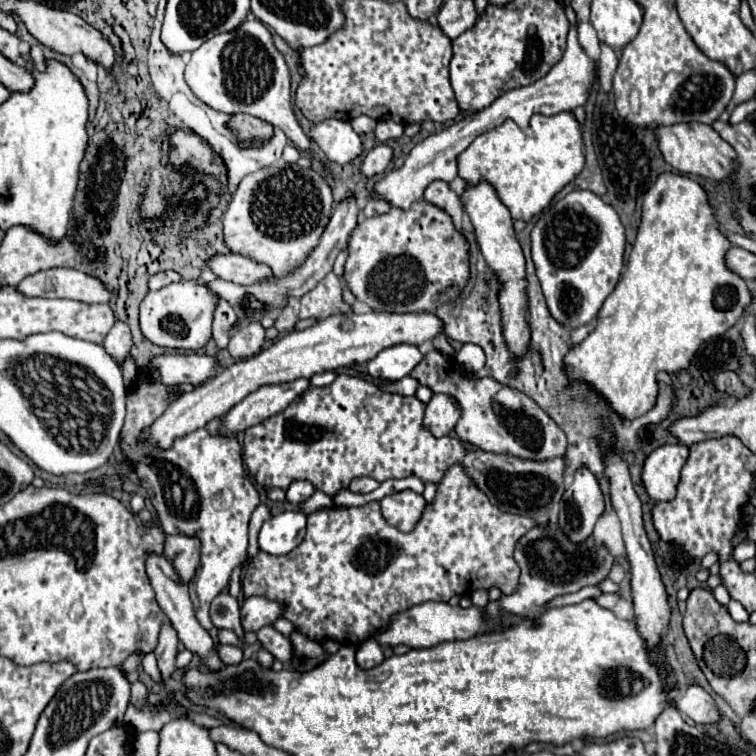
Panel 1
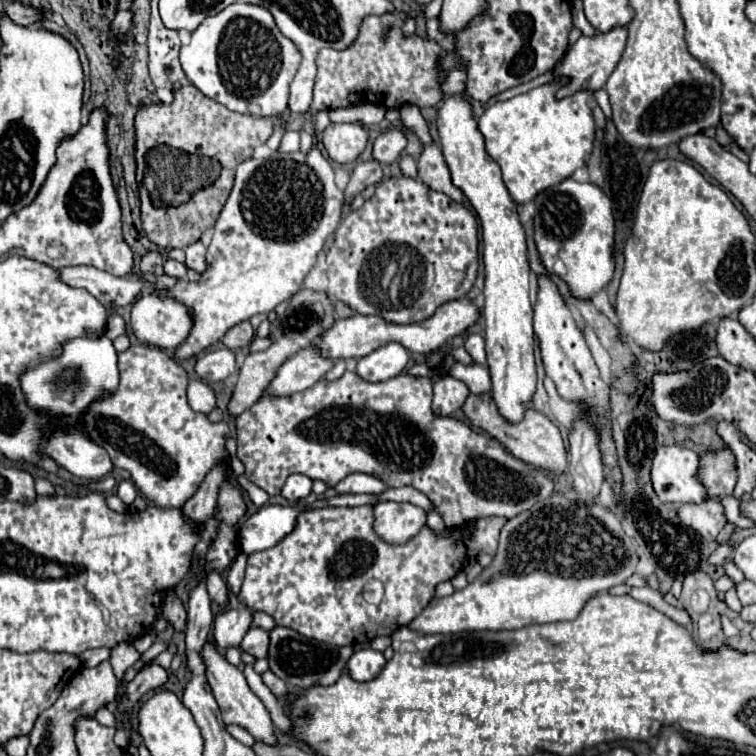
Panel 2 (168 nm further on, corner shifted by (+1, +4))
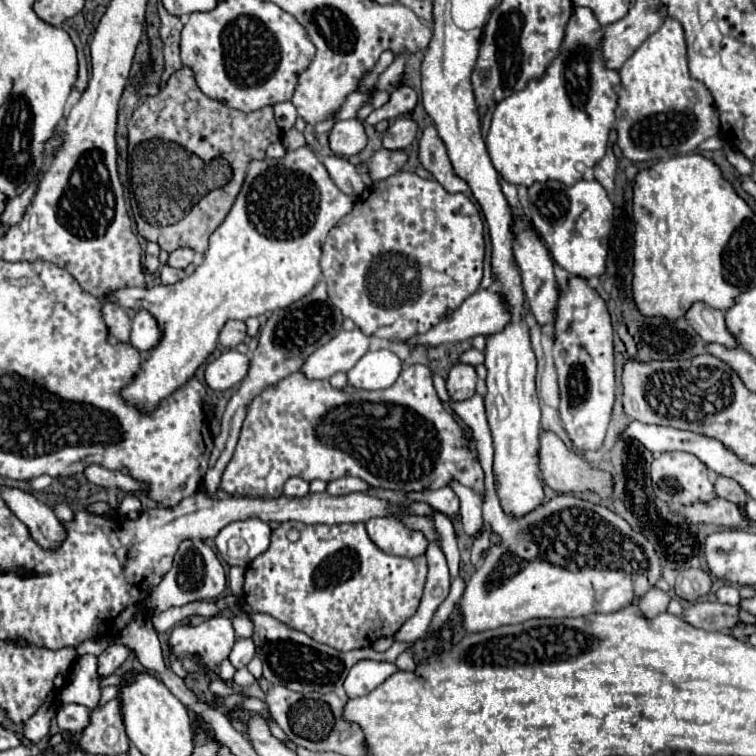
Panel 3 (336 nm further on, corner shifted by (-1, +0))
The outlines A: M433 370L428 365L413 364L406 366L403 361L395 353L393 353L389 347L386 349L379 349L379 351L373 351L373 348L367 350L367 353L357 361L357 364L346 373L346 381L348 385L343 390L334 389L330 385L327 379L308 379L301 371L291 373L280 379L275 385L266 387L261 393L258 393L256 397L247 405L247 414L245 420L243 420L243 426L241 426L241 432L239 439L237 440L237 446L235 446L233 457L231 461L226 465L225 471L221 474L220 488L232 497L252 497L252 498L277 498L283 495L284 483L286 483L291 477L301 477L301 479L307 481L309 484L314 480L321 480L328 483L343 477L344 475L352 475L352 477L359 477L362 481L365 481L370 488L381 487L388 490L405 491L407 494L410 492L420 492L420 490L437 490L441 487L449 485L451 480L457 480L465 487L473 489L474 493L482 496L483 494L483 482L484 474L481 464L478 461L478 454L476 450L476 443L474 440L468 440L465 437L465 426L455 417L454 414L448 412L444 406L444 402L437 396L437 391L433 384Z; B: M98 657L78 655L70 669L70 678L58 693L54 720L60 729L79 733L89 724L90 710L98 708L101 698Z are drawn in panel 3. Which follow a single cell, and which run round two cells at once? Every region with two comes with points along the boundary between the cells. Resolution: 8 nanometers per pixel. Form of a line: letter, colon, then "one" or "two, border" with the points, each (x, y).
A: two, border (405, 365), (398, 373), (396, 379), (385, 388), (369, 390), (354, 388), (348, 384)
B: two, border (59, 702), (77, 702), (84, 704), (90, 709)

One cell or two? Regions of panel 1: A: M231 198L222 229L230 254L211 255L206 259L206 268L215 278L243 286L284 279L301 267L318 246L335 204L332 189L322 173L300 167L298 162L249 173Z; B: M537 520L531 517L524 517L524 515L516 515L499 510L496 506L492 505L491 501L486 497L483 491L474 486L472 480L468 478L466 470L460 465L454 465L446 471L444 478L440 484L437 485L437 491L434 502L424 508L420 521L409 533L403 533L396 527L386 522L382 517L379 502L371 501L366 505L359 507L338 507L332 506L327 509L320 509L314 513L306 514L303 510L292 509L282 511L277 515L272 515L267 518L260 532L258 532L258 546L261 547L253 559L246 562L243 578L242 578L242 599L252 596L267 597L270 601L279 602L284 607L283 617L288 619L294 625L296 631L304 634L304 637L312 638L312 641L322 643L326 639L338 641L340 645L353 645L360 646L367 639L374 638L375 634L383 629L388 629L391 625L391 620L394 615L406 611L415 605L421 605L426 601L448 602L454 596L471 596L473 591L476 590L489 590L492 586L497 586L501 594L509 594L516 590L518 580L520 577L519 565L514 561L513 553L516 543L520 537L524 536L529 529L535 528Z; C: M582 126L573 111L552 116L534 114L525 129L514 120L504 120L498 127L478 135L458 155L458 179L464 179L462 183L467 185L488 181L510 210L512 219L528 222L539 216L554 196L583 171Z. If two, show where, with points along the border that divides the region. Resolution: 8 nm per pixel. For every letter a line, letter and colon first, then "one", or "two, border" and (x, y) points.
A: two, border (230, 254), (241, 254), (265, 264), (271, 270), (270, 278)
B: two, border (307, 514), (305, 535), (290, 552), (286, 554), (271, 554), (260, 550)
C: one

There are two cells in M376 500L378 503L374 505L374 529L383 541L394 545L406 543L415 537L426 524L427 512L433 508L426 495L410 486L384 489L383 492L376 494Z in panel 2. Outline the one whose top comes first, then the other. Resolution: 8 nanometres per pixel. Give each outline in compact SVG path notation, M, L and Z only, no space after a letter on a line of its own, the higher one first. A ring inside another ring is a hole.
M410 486L384 489L383 492L376 494L376 500L412 503L412 505L417 505L420 509L425 510L426 513L433 508L426 495Z
M378 501L374 505L377 535L394 545L406 543L426 524L426 512L408 502Z

